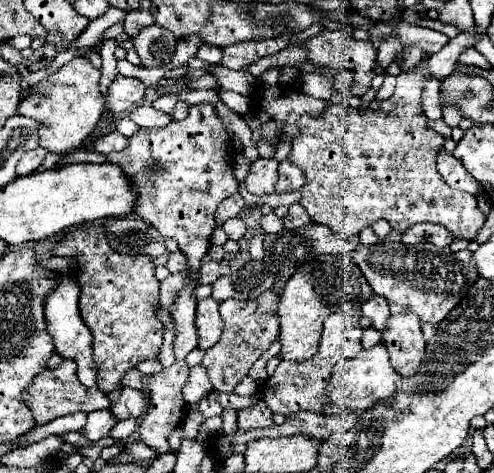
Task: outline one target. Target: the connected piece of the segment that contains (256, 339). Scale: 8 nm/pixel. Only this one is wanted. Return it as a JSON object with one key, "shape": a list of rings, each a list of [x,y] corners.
{"shape":[[[265,291],[257,299],[249,299],[249,301],[239,301],[239,299],[221,301],[219,313],[221,313],[223,325],[225,325],[221,339],[219,339],[219,343],[215,343],[211,349],[205,351],[205,357],[201,361],[201,365],[207,369],[209,379],[217,391],[231,393],[233,387],[247,375],[247,371],[259,359],[259,355],[279,335],[279,321],[275,317],[277,303],[279,303],[279,299],[271,291]]]}

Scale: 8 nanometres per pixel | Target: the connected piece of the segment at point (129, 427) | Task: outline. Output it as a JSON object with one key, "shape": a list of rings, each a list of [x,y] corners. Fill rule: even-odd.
{"shape":[[[127,419],[127,421],[119,421],[113,429],[111,429],[111,437],[113,439],[127,439],[137,427],[137,419]]]}

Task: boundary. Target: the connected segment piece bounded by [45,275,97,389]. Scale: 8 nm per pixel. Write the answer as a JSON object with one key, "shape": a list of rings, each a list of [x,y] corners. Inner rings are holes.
{"shape":[[[69,275],[59,277],[55,291],[49,293],[49,297],[45,301],[45,321],[47,321],[47,331],[55,339],[55,351],[65,359],[77,361],[79,381],[87,389],[95,389],[97,387],[97,367],[95,367],[93,349],[91,349],[93,337],[91,337],[91,331],[87,329],[87,325],[83,325],[83,317],[79,317],[79,285],[73,277],[69,277]]]}

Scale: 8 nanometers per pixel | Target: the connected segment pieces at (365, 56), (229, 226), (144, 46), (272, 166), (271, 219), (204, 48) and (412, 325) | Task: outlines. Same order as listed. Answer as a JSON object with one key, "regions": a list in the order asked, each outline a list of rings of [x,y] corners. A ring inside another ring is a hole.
{"regions":[[[[323,29],[319,35],[303,41],[309,49],[309,61],[315,65],[329,67],[333,73],[339,73],[343,69],[355,69],[355,83],[353,83],[353,93],[363,95],[369,91],[371,81],[375,77],[375,65],[377,65],[377,47],[371,45],[371,41],[359,41],[355,39],[349,31],[345,29]]],[[[239,217],[227,219],[227,221],[225,221],[225,225],[223,225],[223,229],[225,229],[225,233],[229,235],[229,239],[233,239],[233,241],[243,239],[243,237],[245,237],[245,233],[247,233],[245,221],[243,221],[243,219],[239,219]]],[[[149,25],[137,37],[133,37],[133,45],[139,51],[141,67],[161,67],[171,61],[177,39],[167,29],[159,25]]],[[[257,159],[249,175],[245,179],[245,187],[249,193],[261,197],[261,195],[271,195],[275,193],[275,183],[277,183],[277,161],[275,159]]],[[[269,213],[269,215],[263,215],[263,221],[261,221],[261,227],[265,233],[277,233],[283,229],[283,219],[279,219],[275,213]]],[[[201,45],[199,51],[197,51],[197,57],[207,61],[207,63],[219,63],[221,61],[221,49],[219,47],[213,47],[213,45]]],[[[411,313],[393,315],[387,327],[389,331],[383,335],[383,341],[389,349],[391,365],[401,377],[413,377],[425,357],[425,339],[419,317]]]]}

